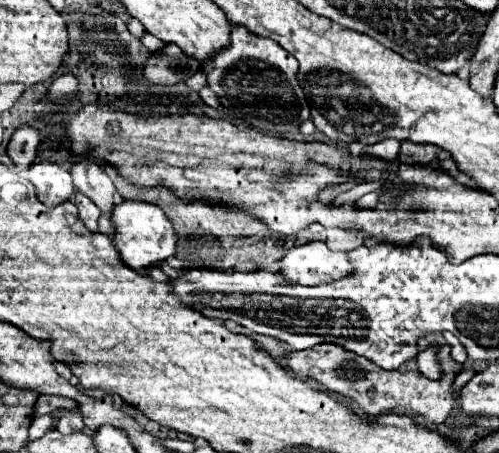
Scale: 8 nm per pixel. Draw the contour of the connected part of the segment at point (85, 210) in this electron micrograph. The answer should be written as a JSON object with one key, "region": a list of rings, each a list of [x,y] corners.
{"region":[[[76,193],[76,197],[74,197],[74,205],[78,207],[78,211],[80,211],[80,219],[84,221],[84,225],[88,227],[88,231],[98,233],[98,217],[102,215],[102,213],[98,211],[98,207],[96,207],[86,195],[82,195],[82,193]]]}

